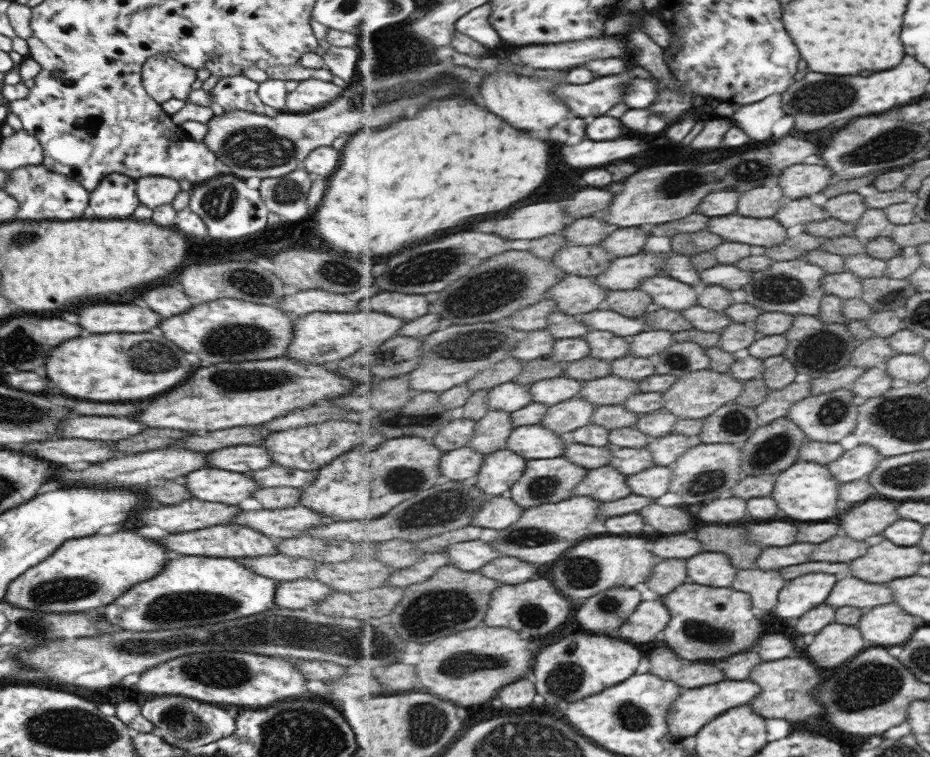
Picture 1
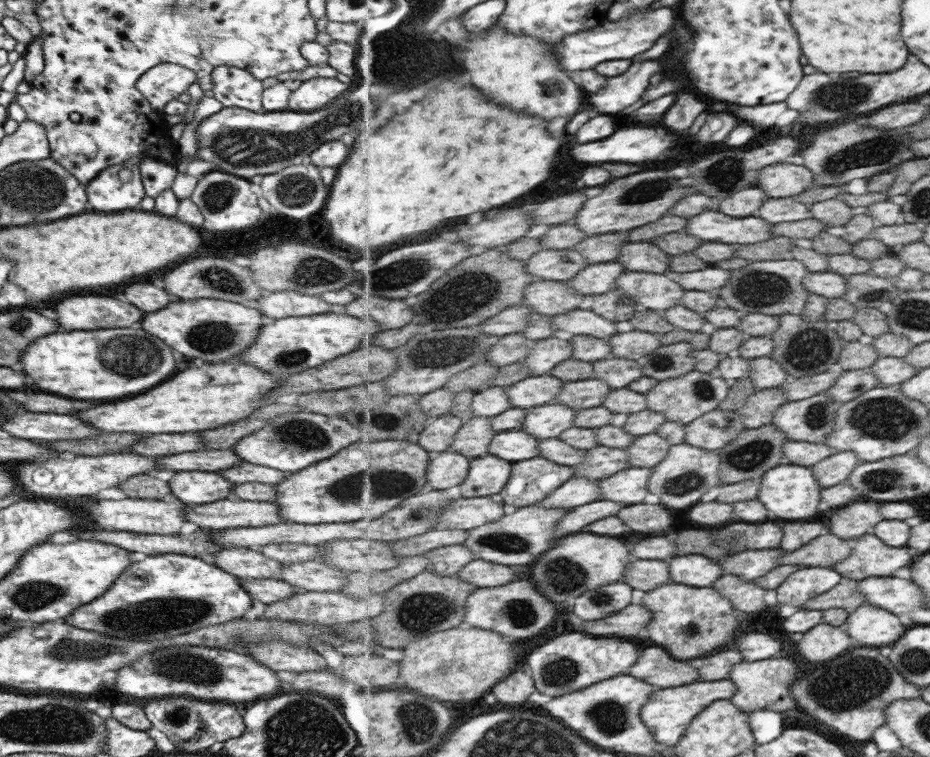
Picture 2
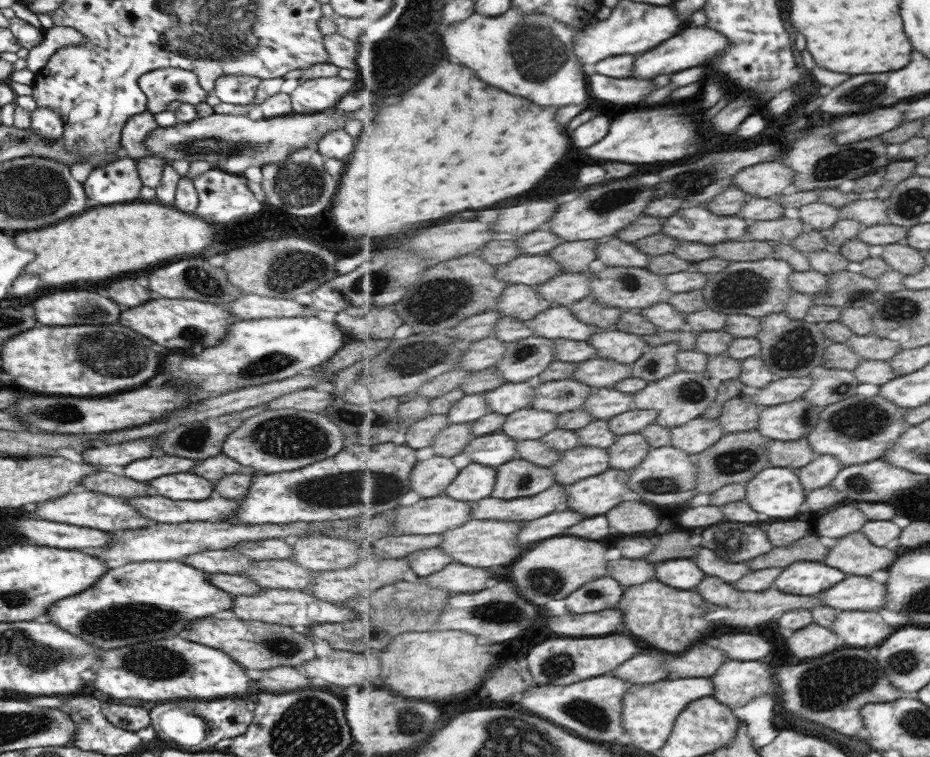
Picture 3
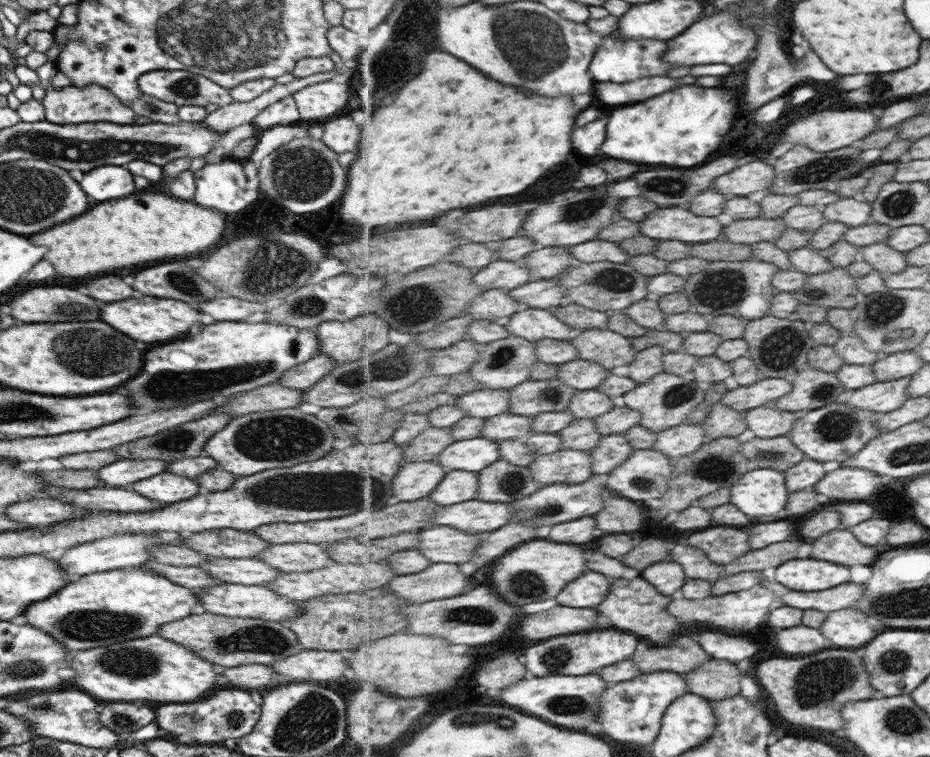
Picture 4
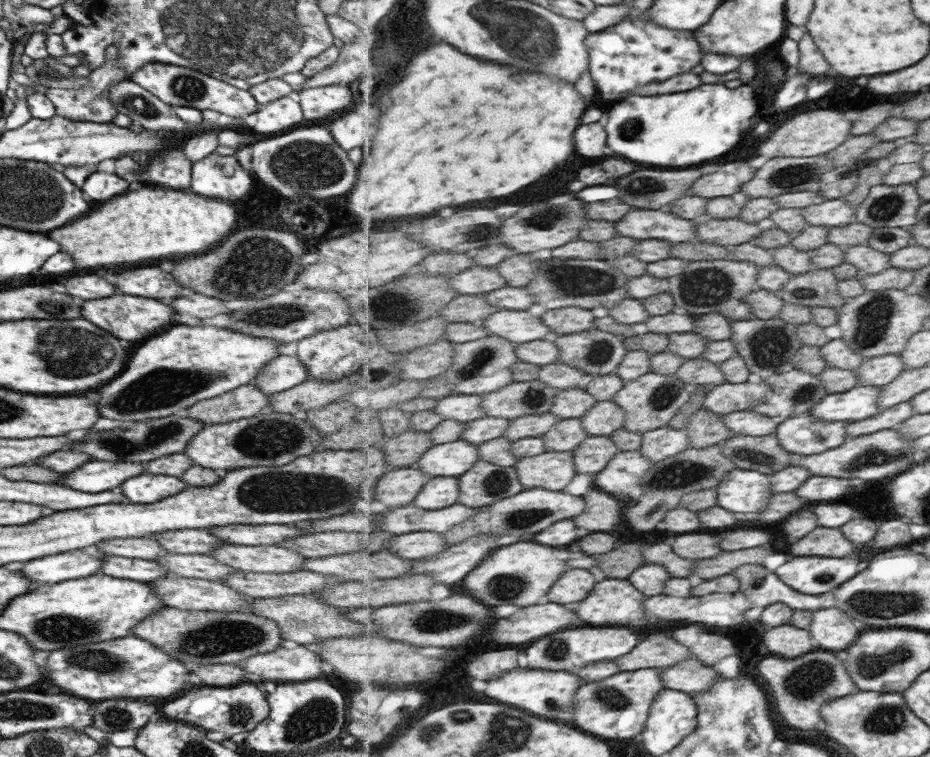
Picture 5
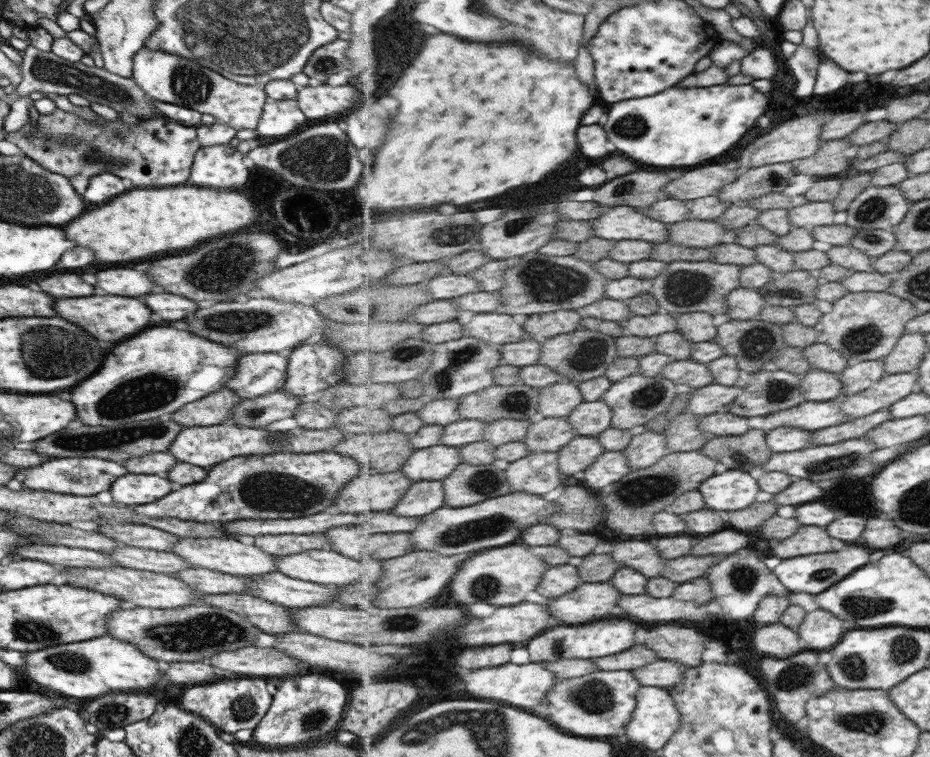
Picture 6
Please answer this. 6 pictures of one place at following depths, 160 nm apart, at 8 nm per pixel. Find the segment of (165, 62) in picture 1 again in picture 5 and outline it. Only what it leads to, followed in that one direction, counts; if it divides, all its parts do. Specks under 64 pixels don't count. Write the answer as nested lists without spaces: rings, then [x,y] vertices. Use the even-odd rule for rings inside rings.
[[[150,62],[132,72],[131,81],[156,96],[161,102],[170,104],[171,107],[187,107],[199,111],[207,108],[220,112],[222,117],[232,116],[232,118],[245,118],[248,121],[247,116],[253,117],[256,107],[260,106],[247,88],[235,88],[193,68]]]

